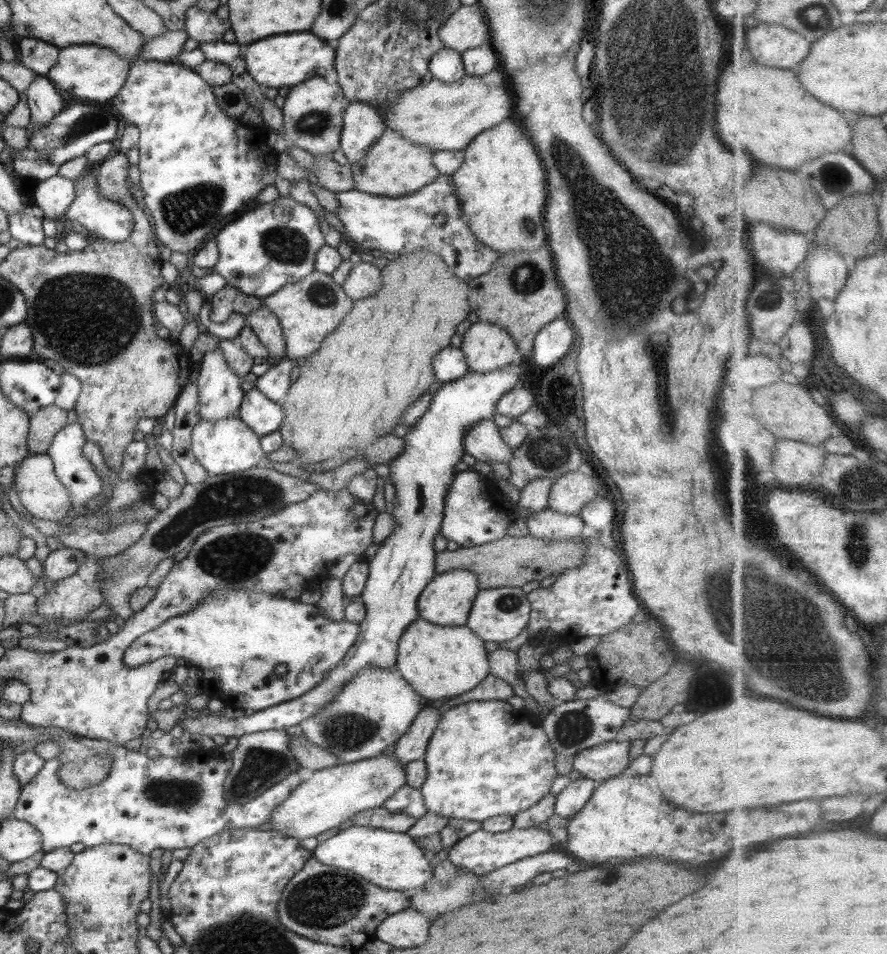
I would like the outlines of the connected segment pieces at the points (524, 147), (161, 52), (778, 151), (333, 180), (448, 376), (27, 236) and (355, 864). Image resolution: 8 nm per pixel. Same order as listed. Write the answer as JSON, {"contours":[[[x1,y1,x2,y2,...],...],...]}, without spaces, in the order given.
{"contours":[[[514,116,474,138,472,143,464,149,463,164,451,175,458,202,462,206,462,214,468,220,472,235,483,246,500,255,526,252,526,250,536,250,536,248,547,246,543,216,546,206,544,198,548,195,546,177,536,146]],[[166,30,158,38,147,39,138,58,156,62,175,62,187,38,185,30]],[[728,64,718,76,716,134,728,146,746,146,770,166,798,172,806,162,840,151,850,151,855,137,851,115,824,104,811,94,794,70,770,68,765,64]],[[328,153,327,156,314,156,311,172,318,179,320,186,335,193,354,189,350,166,337,164,333,153]],[[452,346,443,348,434,355,432,368,439,385,463,378,469,372,466,356,460,348]],[[26,206,22,212,8,214,8,222,12,238,26,245,44,245,47,237,42,226,42,216,33,207]],[[352,825,338,831,331,838,318,842,313,853,314,858,322,864,350,870,364,880,382,886,386,890,419,891,424,884,432,882,434,876,429,855,421,850,407,832]]]}

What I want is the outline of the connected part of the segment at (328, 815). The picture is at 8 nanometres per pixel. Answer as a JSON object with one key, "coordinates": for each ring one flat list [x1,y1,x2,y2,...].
{"coordinates":[[380,755,313,771,306,782,295,787,294,792,280,806,274,808,270,818,273,826,271,830,298,840,317,837,330,828,340,826,341,822,346,822,356,813,382,807,384,800,404,785,405,766,398,762,394,755]]}

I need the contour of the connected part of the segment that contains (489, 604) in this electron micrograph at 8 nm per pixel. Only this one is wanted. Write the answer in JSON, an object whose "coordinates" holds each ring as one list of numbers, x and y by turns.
{"coordinates":[[495,587,478,592,465,625,484,642,506,643,524,630,531,612,527,594,520,587]]}

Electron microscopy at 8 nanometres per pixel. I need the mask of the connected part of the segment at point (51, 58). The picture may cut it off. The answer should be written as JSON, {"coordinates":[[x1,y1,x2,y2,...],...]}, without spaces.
{"coordinates":[[22,37,18,42,18,60,37,75,48,74,56,65,60,49,37,38]]}

